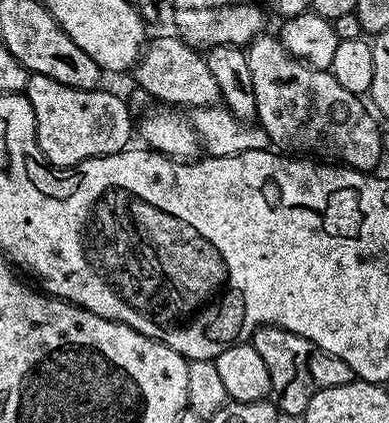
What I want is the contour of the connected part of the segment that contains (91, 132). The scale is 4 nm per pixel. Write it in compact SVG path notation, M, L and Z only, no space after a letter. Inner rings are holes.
M30 73L23 92L35 111L35 131L41 154L56 168L67 169L92 157L119 153L135 137L135 117L133 121L130 102L108 93L105 87L76 89L47 75Z

